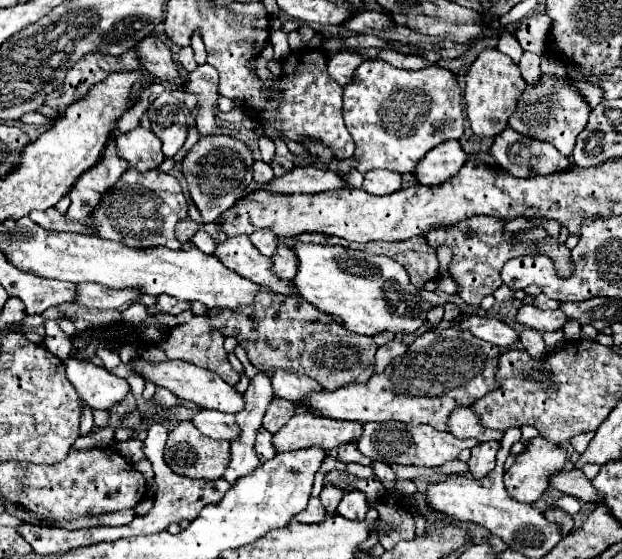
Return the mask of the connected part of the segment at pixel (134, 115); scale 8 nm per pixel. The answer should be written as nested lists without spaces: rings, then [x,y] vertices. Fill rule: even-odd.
[[[156,81],[156,83],[152,85],[152,87],[148,87],[148,89],[145,89],[140,99],[141,101],[139,101],[138,103],[136,103],[136,105],[134,105],[134,107],[126,111],[118,121],[118,132],[126,133],[131,129],[137,127],[139,125],[140,116],[142,116],[148,108],[148,99],[150,95],[154,92],[160,95],[162,91],[164,91],[164,85],[162,85],[162,83],[158,83],[158,81]]]

